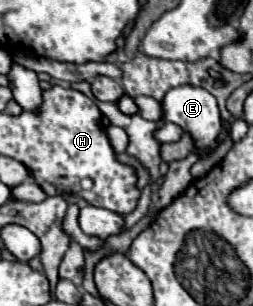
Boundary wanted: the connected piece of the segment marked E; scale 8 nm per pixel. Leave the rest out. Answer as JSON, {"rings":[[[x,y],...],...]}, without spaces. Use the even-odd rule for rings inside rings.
{"rings":[[[186,84],[186,86],[176,86],[176,88],[168,90],[162,100],[162,110],[164,110],[166,122],[174,122],[186,134],[190,134],[190,138],[194,140],[196,154],[206,154],[218,146],[218,138],[222,132],[222,118],[220,118],[216,98],[210,92],[206,92],[204,88],[196,88],[196,86]]]}

